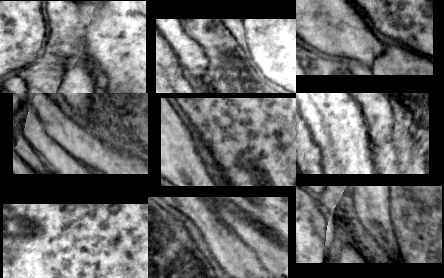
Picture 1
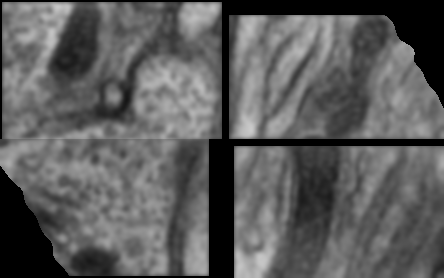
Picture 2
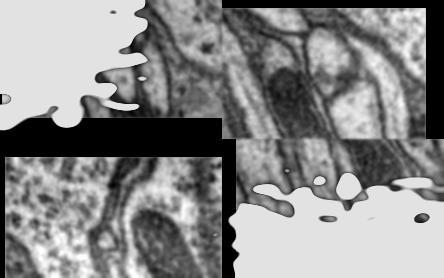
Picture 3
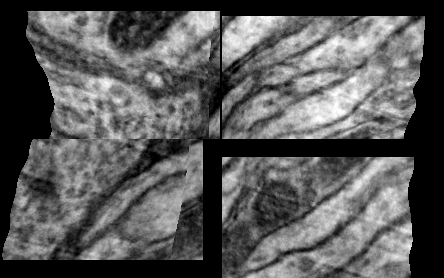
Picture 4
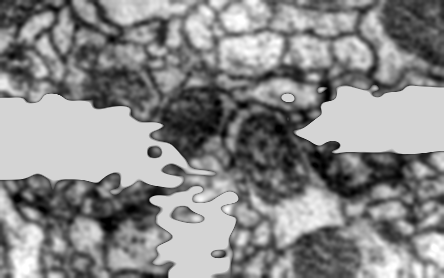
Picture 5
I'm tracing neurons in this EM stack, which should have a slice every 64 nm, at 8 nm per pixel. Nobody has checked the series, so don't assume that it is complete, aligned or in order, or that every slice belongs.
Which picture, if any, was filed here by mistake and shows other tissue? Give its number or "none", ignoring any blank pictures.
5

